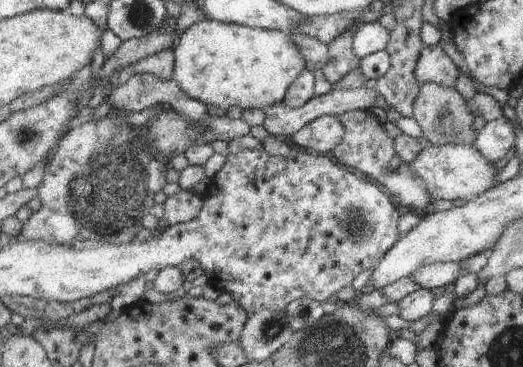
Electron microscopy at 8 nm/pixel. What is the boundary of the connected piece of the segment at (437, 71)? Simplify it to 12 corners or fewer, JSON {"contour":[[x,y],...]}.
{"contour":[[438,43],[420,49],[412,72],[418,86],[453,89],[458,69]]}

